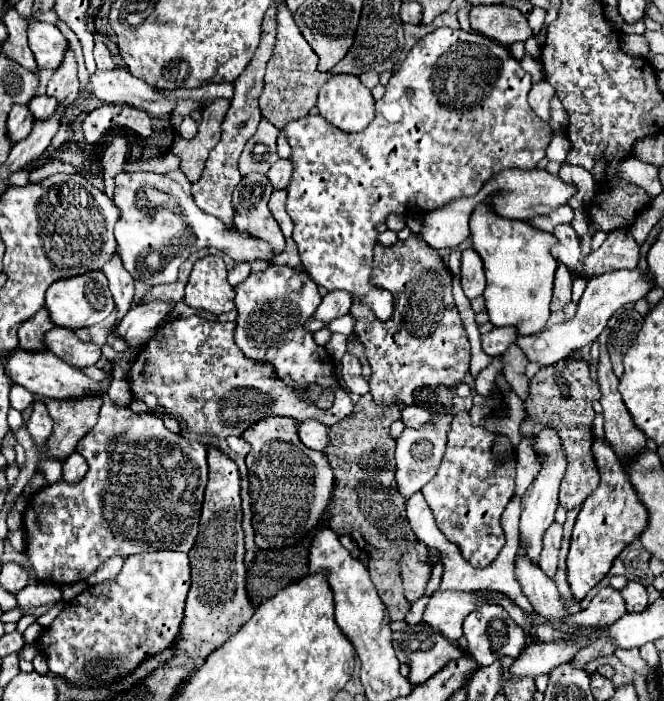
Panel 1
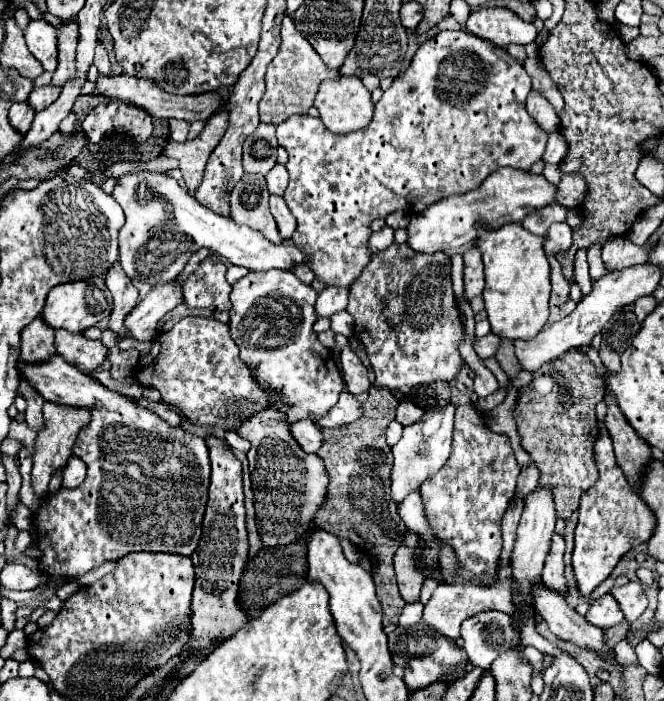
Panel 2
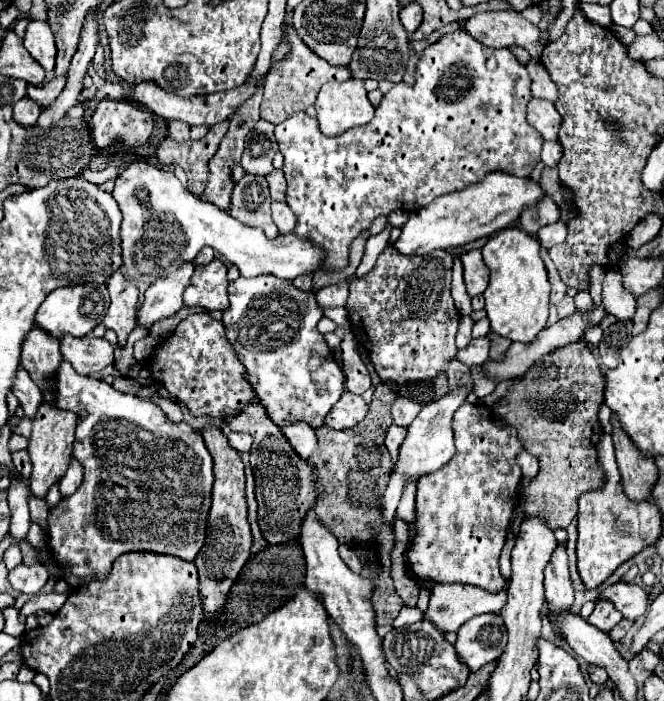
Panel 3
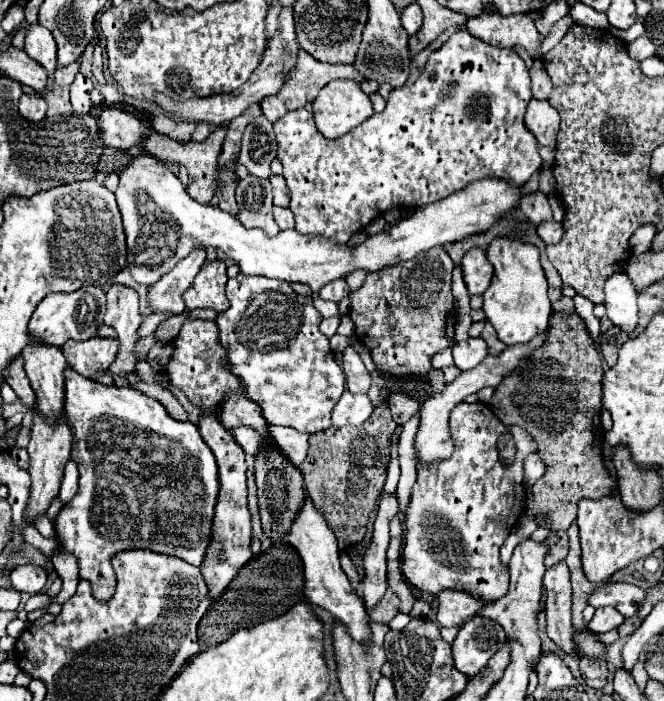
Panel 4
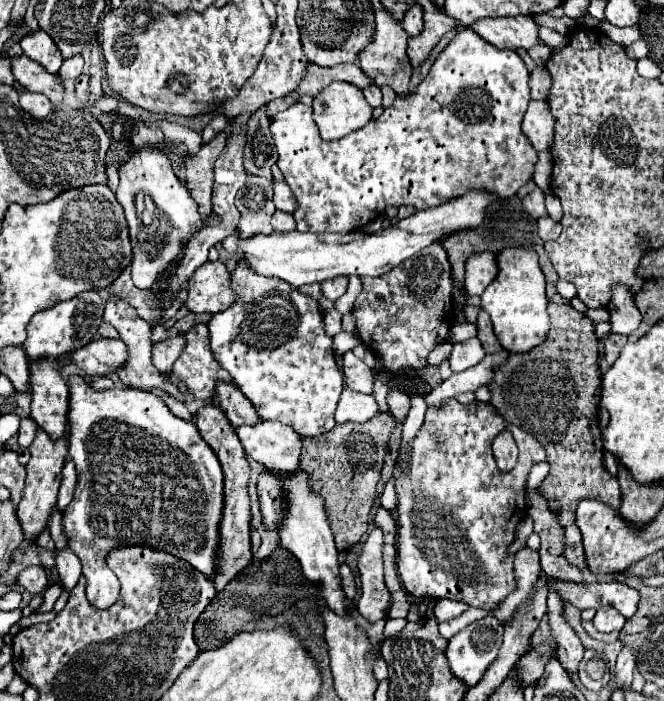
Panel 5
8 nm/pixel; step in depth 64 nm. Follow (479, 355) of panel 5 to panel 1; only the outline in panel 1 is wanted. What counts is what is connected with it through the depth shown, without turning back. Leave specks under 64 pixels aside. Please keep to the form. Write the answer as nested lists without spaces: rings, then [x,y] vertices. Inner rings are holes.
[[[494,328],[492,332],[482,336],[482,350],[488,356],[500,356],[508,344],[516,342],[516,330],[514,328]]]

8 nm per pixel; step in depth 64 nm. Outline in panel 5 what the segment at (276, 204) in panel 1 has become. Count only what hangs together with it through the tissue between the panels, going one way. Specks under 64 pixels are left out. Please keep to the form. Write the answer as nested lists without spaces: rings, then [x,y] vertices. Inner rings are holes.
[[[276,210],[276,214],[272,216],[272,228],[276,232],[292,232],[294,230],[294,216]]]

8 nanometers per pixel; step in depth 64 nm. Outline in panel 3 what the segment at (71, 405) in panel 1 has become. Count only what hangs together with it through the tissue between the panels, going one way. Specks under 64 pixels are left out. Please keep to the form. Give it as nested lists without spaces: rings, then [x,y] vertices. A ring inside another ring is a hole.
[[[42,404],[36,412],[36,418],[32,420],[34,428],[32,428],[32,436],[30,436],[30,446],[28,446],[28,454],[32,460],[32,474],[30,474],[30,490],[32,496],[36,498],[46,498],[48,490],[52,484],[56,484],[70,460],[72,460],[72,442],[74,442],[74,430],[76,430],[76,416],[54,408],[54,406],[46,406]]]

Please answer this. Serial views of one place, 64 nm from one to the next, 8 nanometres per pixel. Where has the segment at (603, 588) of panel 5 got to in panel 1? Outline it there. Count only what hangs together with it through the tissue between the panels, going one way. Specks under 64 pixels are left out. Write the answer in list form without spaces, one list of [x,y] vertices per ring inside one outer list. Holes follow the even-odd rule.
[[[630,580],[622,590],[620,590],[624,602],[626,602],[626,612],[642,612],[648,606],[648,592],[644,584]]]

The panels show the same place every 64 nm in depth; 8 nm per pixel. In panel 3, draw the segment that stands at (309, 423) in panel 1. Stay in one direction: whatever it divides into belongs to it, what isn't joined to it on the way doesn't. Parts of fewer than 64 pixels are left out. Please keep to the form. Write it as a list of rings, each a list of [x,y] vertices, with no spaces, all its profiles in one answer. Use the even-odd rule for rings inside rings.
[[[288,424],[282,428],[282,434],[302,460],[316,450],[316,434],[312,428],[308,428],[308,424]]]

